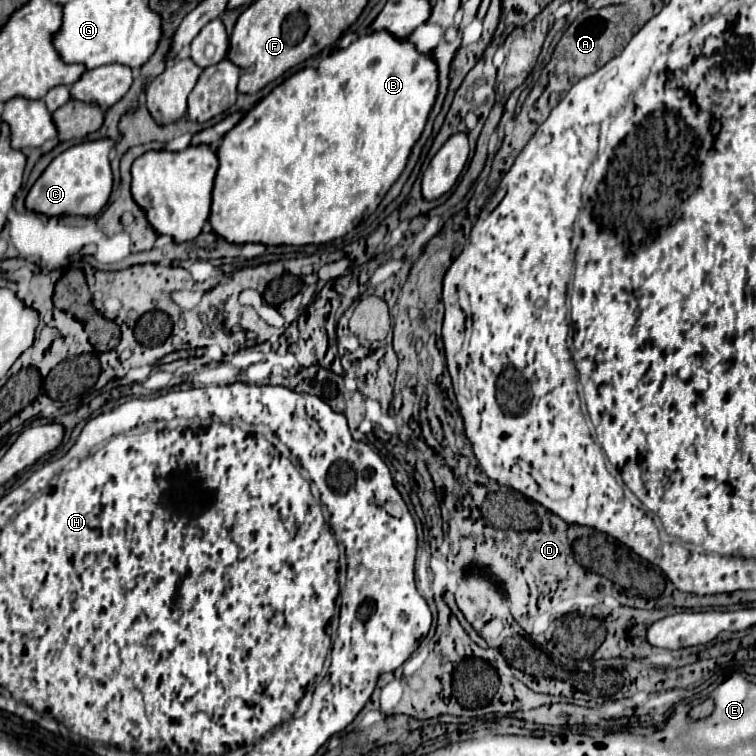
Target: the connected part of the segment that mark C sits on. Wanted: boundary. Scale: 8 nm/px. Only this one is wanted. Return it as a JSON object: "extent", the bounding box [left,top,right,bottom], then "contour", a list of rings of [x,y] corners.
{"extent":[26,139,114,215],"contour":[[[96,139],[78,143],[60,153],[40,175],[26,197],[26,207],[44,215],[98,215],[108,203],[112,191],[112,171],[108,153],[114,139]]]}

